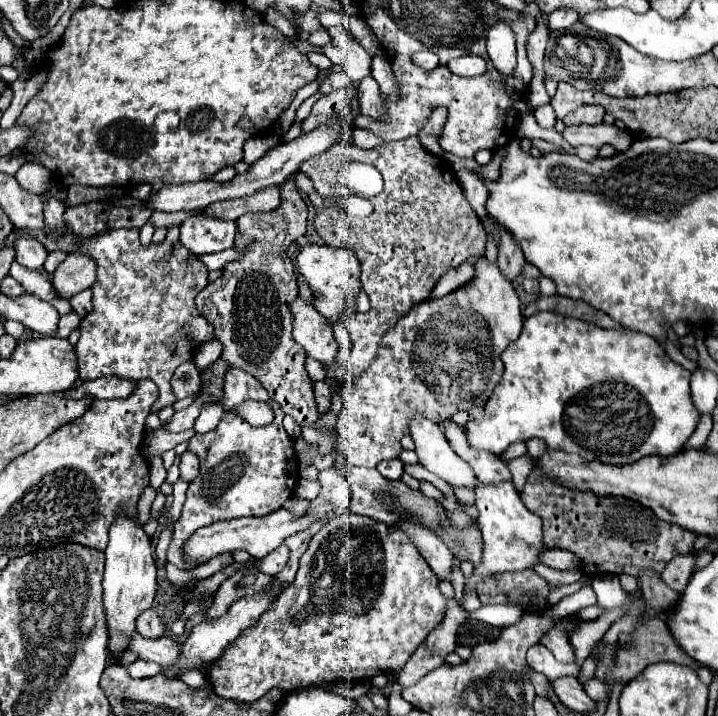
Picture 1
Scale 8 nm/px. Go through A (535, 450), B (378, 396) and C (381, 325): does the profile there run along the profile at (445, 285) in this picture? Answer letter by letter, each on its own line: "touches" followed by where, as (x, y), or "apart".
A: apart
B: touches (458, 287)
C: touches (446, 273)

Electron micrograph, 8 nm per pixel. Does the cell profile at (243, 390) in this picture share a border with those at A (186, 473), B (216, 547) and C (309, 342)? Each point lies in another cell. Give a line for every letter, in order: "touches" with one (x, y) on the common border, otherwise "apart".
A: touches (198, 463)
B: touches (218, 521)
C: apart

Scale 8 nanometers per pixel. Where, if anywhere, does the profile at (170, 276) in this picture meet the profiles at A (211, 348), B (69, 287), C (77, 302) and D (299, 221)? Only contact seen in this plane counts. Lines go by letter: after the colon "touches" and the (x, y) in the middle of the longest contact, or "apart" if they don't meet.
A: touches (200, 346)
B: touches (94, 262)
C: touches (92, 303)
D: touches (201, 314)

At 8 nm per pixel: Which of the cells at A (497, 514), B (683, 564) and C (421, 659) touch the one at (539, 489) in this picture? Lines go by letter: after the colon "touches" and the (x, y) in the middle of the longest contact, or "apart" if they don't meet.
A: touches (535, 515)
B: touches (674, 557)
C: apart

